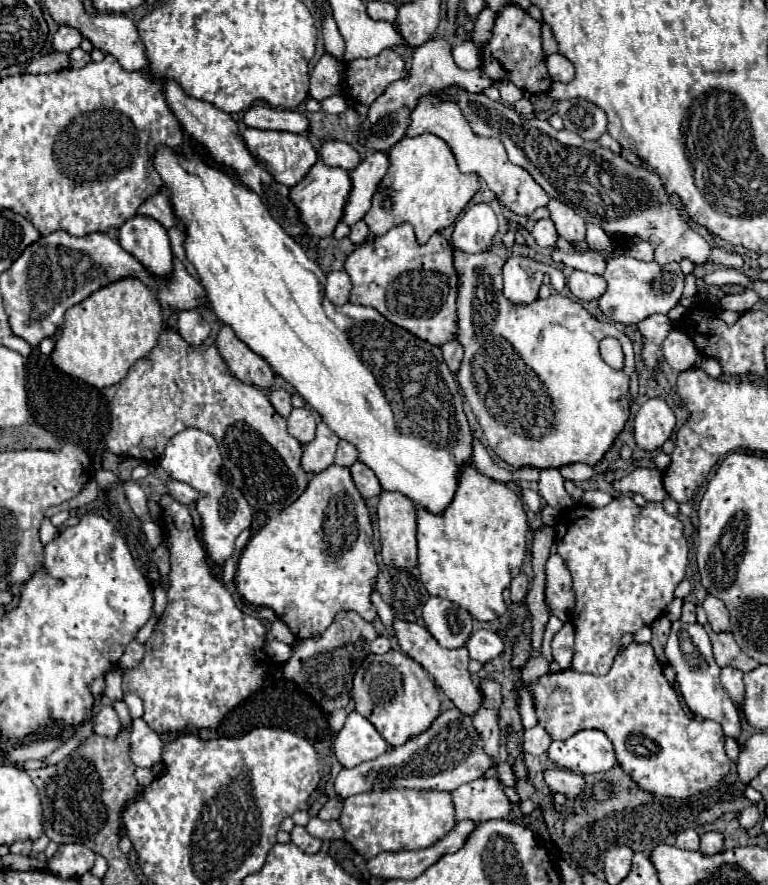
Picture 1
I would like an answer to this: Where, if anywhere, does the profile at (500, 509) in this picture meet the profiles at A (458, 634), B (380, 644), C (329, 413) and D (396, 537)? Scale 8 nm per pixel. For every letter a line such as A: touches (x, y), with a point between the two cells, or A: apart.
A: touches (455, 602)
B: apart
C: touches (453, 495)
D: touches (416, 536)

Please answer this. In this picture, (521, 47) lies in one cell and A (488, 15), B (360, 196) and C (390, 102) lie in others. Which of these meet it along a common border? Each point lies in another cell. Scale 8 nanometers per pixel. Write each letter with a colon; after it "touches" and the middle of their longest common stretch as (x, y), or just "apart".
A: touches (490, 32)
B: apart
C: touches (485, 76)

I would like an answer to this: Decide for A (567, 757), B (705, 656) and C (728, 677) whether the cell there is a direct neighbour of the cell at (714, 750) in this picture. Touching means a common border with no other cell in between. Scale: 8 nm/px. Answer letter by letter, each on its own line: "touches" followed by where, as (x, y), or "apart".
A: touches (594, 729)
B: touches (716, 722)
C: apart

